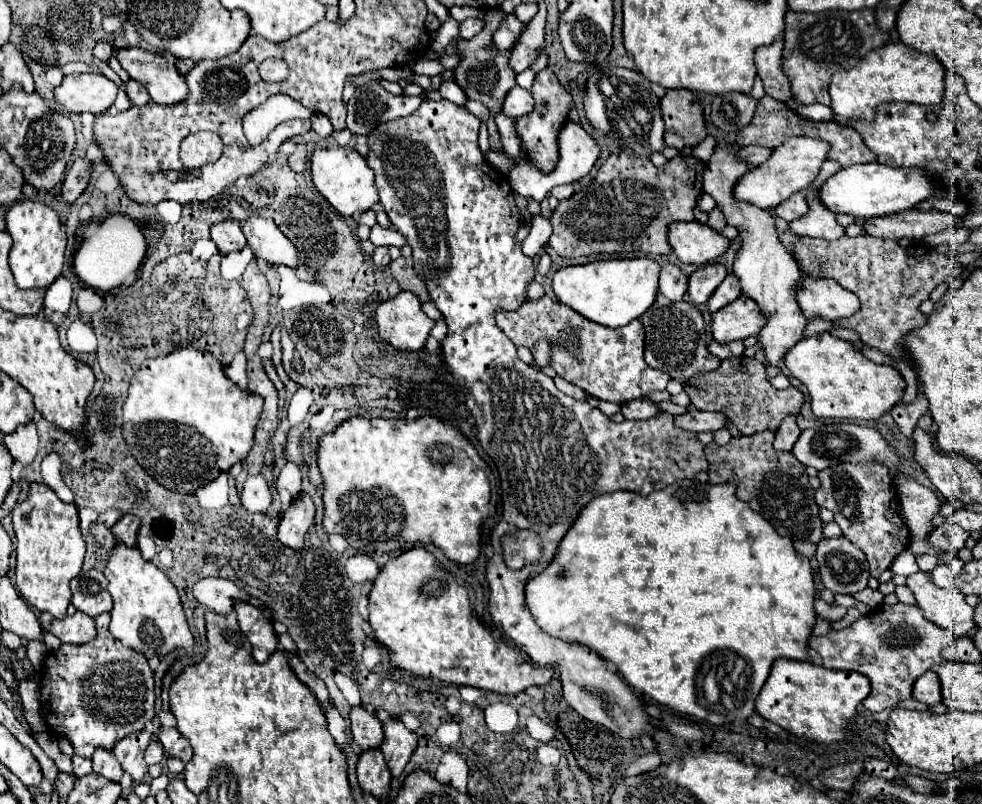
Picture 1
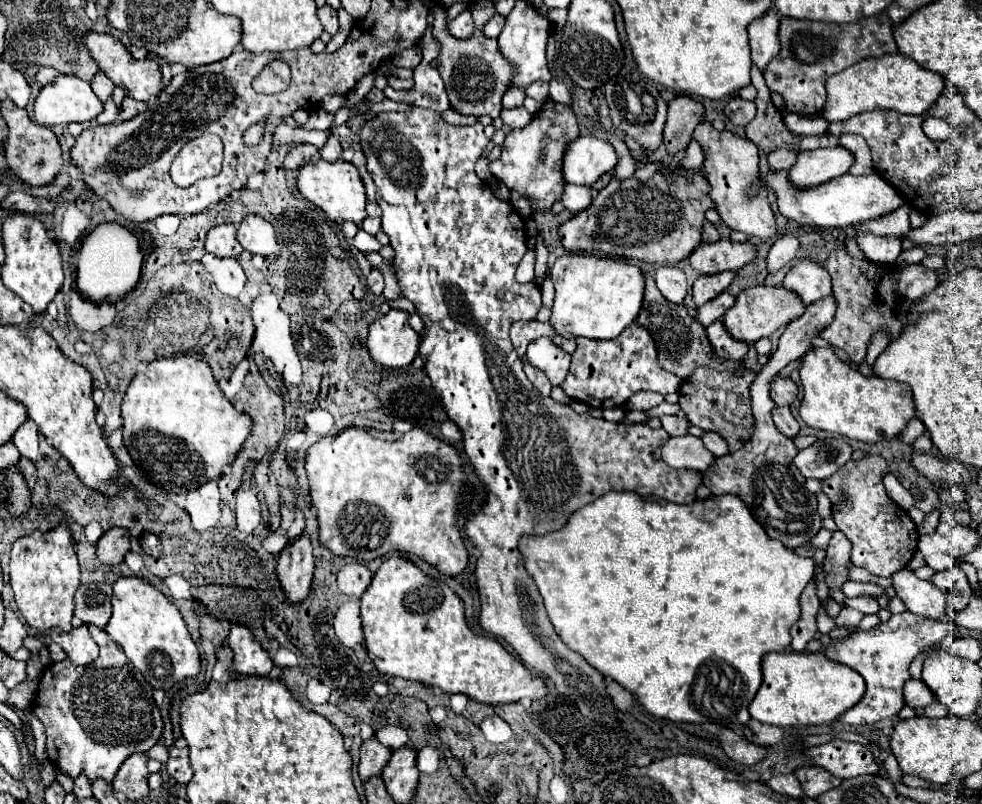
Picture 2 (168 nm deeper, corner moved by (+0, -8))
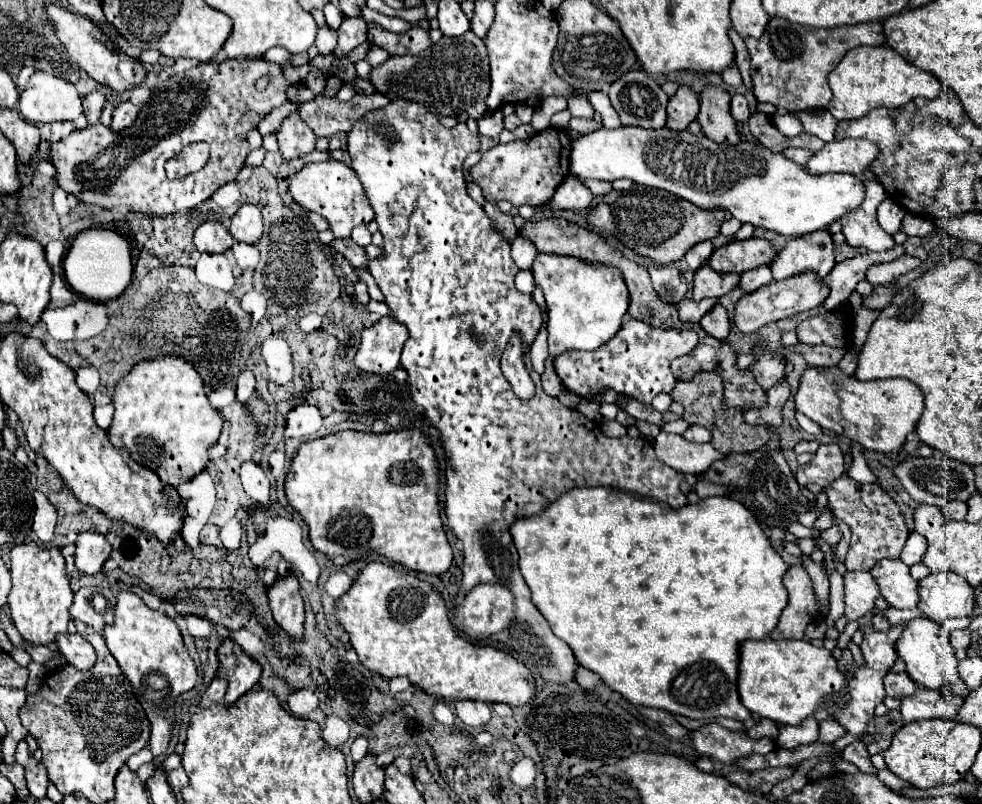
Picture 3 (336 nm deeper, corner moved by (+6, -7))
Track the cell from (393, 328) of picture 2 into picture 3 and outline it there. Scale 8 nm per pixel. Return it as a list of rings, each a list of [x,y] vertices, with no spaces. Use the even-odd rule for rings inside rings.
[[[389,316],[381,318],[361,332],[361,346],[355,354],[357,368],[371,374],[391,374],[399,368],[399,356],[407,338],[409,332],[401,322]]]

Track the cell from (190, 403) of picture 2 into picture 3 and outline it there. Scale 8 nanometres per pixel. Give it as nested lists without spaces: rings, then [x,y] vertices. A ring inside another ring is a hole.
[[[161,356],[137,362],[131,368],[131,372],[125,378],[121,378],[119,384],[115,386],[113,406],[115,406],[115,416],[107,432],[111,444],[115,448],[125,448],[137,464],[155,472],[161,478],[161,482],[177,488],[179,484],[189,482],[207,468],[209,448],[219,440],[223,418],[215,408],[211,408],[209,398],[203,392],[203,378],[183,358]]]

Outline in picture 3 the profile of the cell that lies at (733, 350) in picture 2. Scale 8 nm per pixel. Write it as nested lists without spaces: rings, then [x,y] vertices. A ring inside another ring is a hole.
[[[717,304],[709,314],[705,314],[699,324],[709,336],[713,336],[713,338],[717,338],[721,342],[727,342],[731,324],[729,324],[729,314],[721,304]]]

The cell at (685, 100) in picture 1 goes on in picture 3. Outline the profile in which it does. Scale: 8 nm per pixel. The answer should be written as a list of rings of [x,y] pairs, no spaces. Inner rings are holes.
[[[681,86],[667,104],[667,128],[675,132],[685,132],[687,126],[697,118],[699,98],[687,86]]]

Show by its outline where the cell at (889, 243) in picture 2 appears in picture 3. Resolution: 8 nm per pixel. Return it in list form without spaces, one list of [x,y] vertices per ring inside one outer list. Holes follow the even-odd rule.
[[[877,180],[867,182],[867,194],[861,208],[841,218],[843,234],[849,246],[865,246],[871,252],[885,252],[895,246],[893,236],[889,236],[877,222],[877,206],[885,198],[885,188]]]

